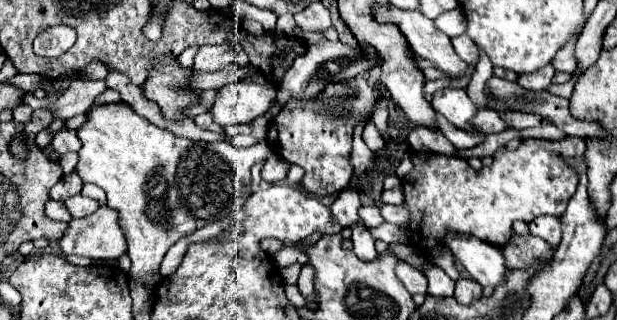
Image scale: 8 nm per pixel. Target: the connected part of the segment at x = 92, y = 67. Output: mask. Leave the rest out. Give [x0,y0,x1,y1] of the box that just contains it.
[80,61,107,80]

